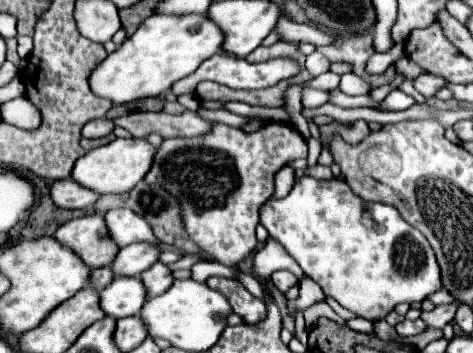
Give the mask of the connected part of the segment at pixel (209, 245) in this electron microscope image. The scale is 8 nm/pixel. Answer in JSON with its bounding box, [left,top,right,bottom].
[144,121,308,269]

